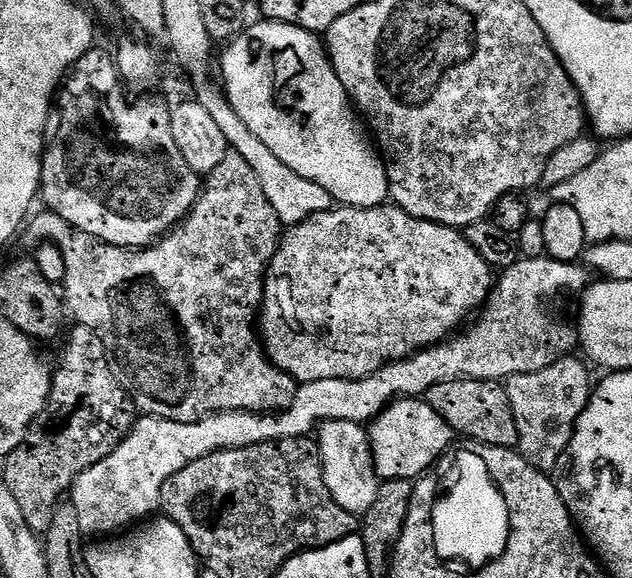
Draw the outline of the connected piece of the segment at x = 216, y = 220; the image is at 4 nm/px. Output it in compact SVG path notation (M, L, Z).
M230 150L223 158L223 162L219 162L219 166L215 166L215 170L211 170L208 176L204 177L201 193L193 204L193 209L186 214L184 220L180 224L176 224L170 232L166 232L160 240L150 244L148 248L134 250L132 248L117 248L114 244L104 244L91 234L76 232L70 224L63 222L63 218L59 218L59 214L48 210L41 210L41 213L33 221L31 220L23 228L26 242L30 246L48 242L60 248L67 266L63 285L64 303L67 305L68 311L69 308L73 311L74 321L77 324L87 326L101 339L105 347L105 356L109 360L111 374L132 400L133 407L138 413L167 418L171 422L194 424L202 416L208 416L215 412L276 414L291 406L299 385L296 380L291 378L291 374L279 370L269 361L259 339L258 329L255 327L255 317L263 303L265 270L274 253L277 252L277 245L281 243L283 225L281 219L275 214L275 210L271 210L271 202L267 202L267 194L263 194L263 186L259 186L259 178L255 178L255 170L251 170L251 166L247 166L247 162L243 158L239 158L237 152Z

